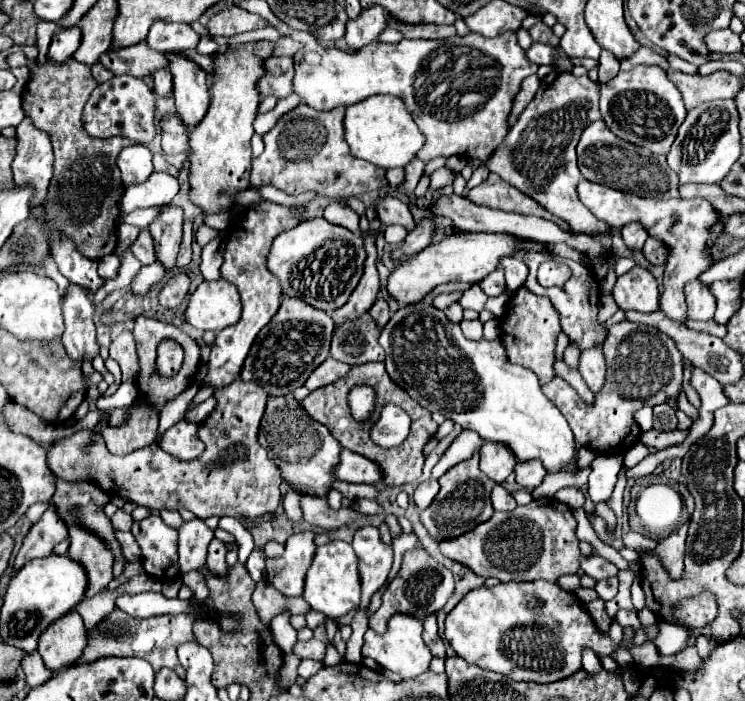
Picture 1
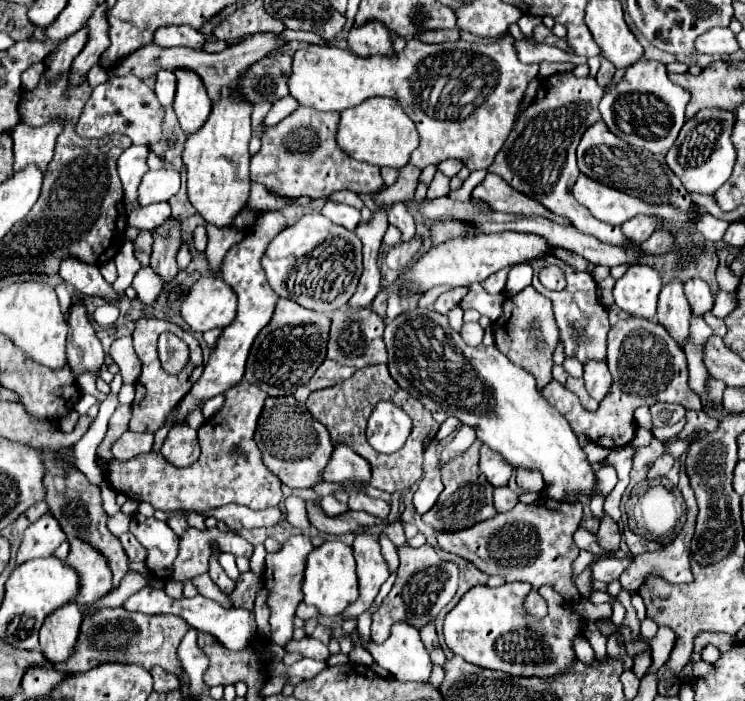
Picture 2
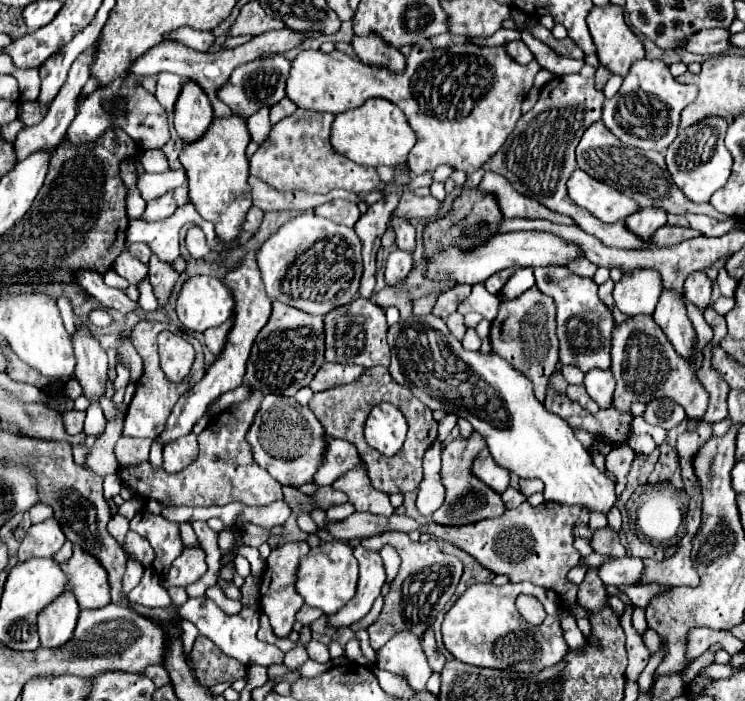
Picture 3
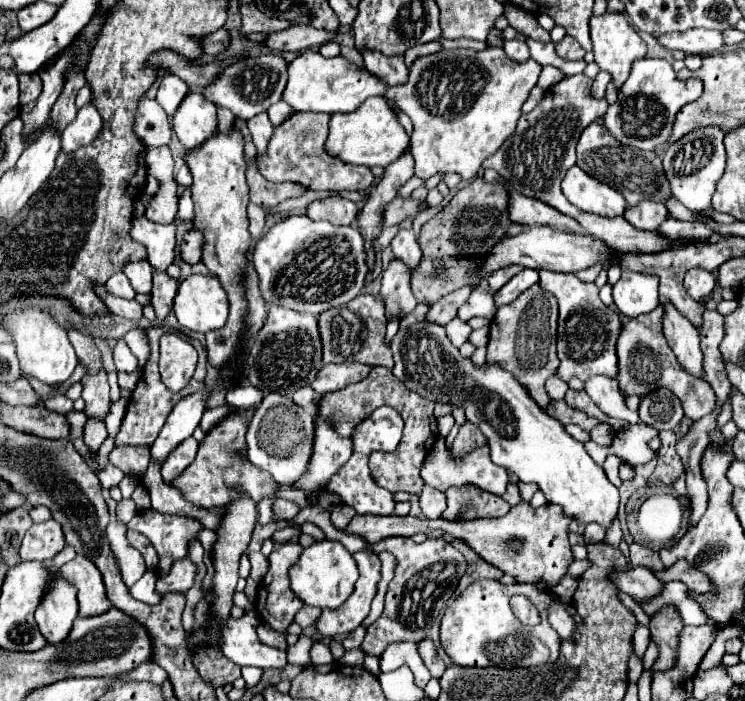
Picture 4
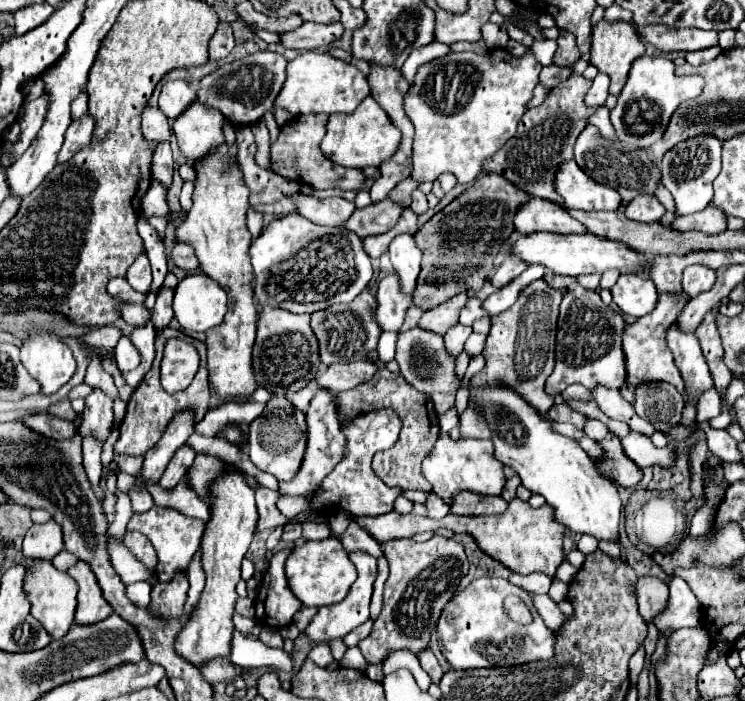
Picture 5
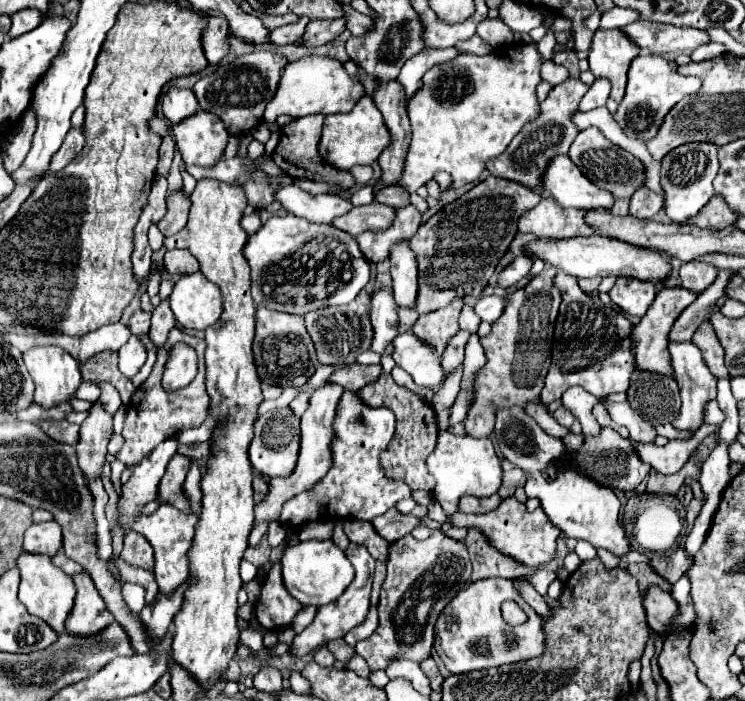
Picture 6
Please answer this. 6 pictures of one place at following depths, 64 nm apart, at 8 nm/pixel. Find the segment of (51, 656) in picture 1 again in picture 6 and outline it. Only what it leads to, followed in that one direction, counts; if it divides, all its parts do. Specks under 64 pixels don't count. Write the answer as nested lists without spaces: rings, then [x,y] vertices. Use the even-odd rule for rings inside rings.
[[[24,552],[18,558],[18,568],[20,568],[20,592],[18,592],[20,602],[28,608],[28,612],[32,616],[42,618],[60,636],[66,628],[66,618],[72,610],[74,596],[76,596],[76,586],[74,586],[72,578],[66,572],[62,572],[60,568],[56,568],[52,564],[50,556],[40,556],[40,554]]]

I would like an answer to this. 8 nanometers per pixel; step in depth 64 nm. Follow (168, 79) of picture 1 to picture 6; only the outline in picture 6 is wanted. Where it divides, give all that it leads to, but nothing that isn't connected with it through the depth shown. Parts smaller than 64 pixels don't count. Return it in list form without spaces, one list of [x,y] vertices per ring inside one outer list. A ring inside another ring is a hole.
[[[170,88],[162,96],[162,112],[172,124],[178,124],[180,120],[198,112],[198,100],[188,88]]]

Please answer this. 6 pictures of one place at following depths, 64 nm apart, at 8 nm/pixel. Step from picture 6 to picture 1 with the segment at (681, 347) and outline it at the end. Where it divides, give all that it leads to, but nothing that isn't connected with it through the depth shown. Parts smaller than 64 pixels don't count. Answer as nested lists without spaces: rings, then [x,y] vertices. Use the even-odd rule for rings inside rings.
[[[582,180],[578,184],[578,196],[584,202],[584,206],[602,222],[606,222],[610,228],[622,228],[630,222],[640,222],[648,230],[648,236],[660,238],[660,242],[668,248],[668,258],[664,266],[664,282],[662,282],[662,296],[660,296],[660,310],[676,320],[686,322],[686,300],[684,300],[684,286],[690,280],[696,280],[702,272],[706,272],[716,258],[706,252],[706,246],[710,246],[710,228],[720,222],[720,214],[712,208],[712,204],[704,198],[692,198],[692,200],[652,200],[652,198],[638,198],[632,194],[624,194],[620,190],[612,190],[602,184],[594,184],[588,180]]]

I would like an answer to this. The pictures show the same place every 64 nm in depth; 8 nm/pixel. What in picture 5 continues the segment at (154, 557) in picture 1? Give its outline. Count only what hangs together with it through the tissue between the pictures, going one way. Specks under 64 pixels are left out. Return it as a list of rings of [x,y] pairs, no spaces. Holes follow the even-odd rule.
[[[150,508],[144,514],[134,514],[128,522],[128,530],[142,532],[156,548],[158,552],[158,566],[156,566],[156,578],[160,582],[172,580],[172,576],[178,570],[186,570],[188,562],[192,560],[194,552],[200,548],[200,536],[204,534],[204,522],[198,518],[188,518],[176,510],[170,508]]]

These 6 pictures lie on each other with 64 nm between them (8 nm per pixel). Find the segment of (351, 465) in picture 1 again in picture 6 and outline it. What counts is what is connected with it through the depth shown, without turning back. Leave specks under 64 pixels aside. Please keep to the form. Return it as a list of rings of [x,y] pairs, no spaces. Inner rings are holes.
[[[326,384],[320,386],[318,390],[314,390],[308,410],[304,412],[300,424],[302,424],[302,444],[300,444],[300,456],[298,456],[298,464],[296,470],[292,472],[292,476],[286,478],[272,478],[270,480],[270,492],[266,494],[262,504],[256,504],[256,522],[260,520],[268,520],[268,518],[276,518],[282,510],[282,504],[300,494],[306,492],[308,488],[312,488],[318,480],[322,480],[328,472],[328,468],[332,466],[332,440],[334,440],[334,416],[338,410],[338,402],[344,390],[338,388],[338,384]]]

